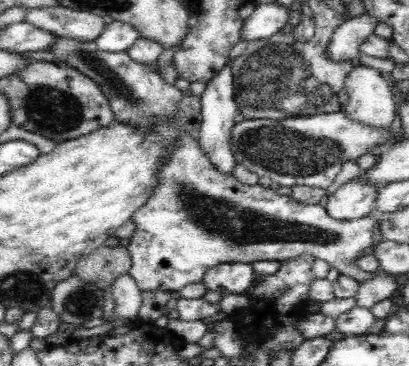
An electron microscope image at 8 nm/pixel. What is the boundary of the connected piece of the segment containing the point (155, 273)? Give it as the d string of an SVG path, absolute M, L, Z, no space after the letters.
M190 135L182 137L176 152L166 160L158 183L150 200L137 209L131 218L135 229L127 246L131 260L128 274L134 278L141 291L179 291L190 283L198 283L209 268L222 263L285 261L298 256L326 260L339 274L356 279L359 283L372 280L376 275L386 275L380 270L364 272L354 264L360 252L374 242L374 230L376 224L379 224L377 212L354 220L336 219L321 205L298 203L290 196L278 196L270 187L244 184L230 174L223 175L216 171L210 159L202 153L196 139Z

